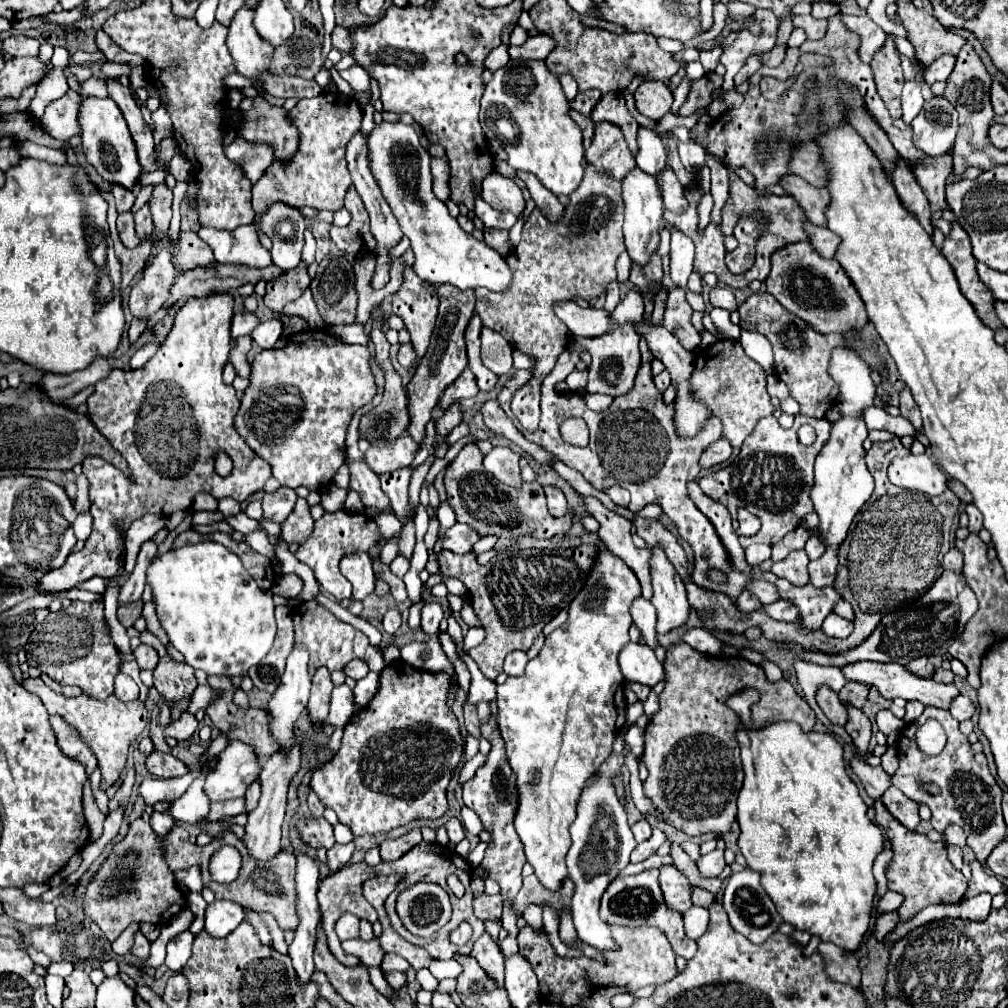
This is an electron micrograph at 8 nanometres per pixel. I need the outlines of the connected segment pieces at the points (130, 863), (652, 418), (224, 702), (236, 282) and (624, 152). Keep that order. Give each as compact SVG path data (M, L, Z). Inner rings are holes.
M142 818L130 824L126 840L122 838L112 846L112 852L96 876L92 876L84 894L84 914L98 924L108 940L116 940L130 922L160 924L164 918L178 914L184 906L184 892L176 886L174 874L162 858L160 836L156 836Z
M646 340L640 342L640 354L642 354L642 366L636 376L636 384L630 394L620 396L614 400L606 410L592 412L580 394L556 394L546 380L542 384L542 420L540 428L536 432L526 432L522 428L522 434L526 440L546 448L554 456L558 456L566 466L578 470L596 490L608 490L610 486L622 486L632 494L630 510L638 512L648 504L658 504L662 512L678 526L678 532L682 540L686 540L692 546L694 560L692 560L692 582L700 584L706 590L724 592L732 602L736 604L738 596L746 586L746 576L740 572L734 572L730 568L730 562L726 562L726 552L722 548L722 542L718 540L718 534L714 532L714 526L710 520L696 508L696 504L688 498L686 484L690 480L698 478L700 472L700 456L706 450L708 444L718 440L722 436L722 422L712 414L710 420L704 424L702 432L694 438L680 438L674 430L674 406L664 402L662 392L654 386L652 380L652 354L646 348ZM558 416L582 416L590 428L590 444L586 448L574 448L566 444L558 436ZM712 566L720 566L728 574L728 582L724 586L718 586L710 582L704 572Z
M208 676L208 686L212 690L220 690L220 696L210 702L210 706L206 708L206 714L210 716L210 720L214 722L214 726L222 732L228 732L230 740L246 740L246 744L254 744L254 748L258 748L258 756L268 758L279 749L278 744L272 737L270 732L270 714L266 710L242 710L238 706L234 706L232 702L232 694L236 692L236 686L230 678L226 676Z
M214 264L212 266L198 266L192 270L178 272L174 284L170 286L170 296L162 308L170 308L178 300L188 300L194 296L204 296L210 292L230 292L240 288L242 284L256 284L258 280L272 280L284 274L282 268L276 264L268 268L246 268L240 264Z
M608 120L596 124L592 146L586 150L586 160L616 180L622 180L636 168L636 158L630 152L622 130Z

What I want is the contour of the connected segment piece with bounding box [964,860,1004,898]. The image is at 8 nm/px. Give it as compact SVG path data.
M974 860L972 862L972 878L968 880L968 888L966 888L964 898L972 898L982 892L988 892L994 896L998 892L1004 892L1004 884L996 876L988 874L978 860Z

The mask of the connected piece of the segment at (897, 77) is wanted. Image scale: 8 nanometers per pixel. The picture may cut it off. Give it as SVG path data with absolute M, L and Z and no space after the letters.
M886 40L886 44L876 52L876 56L870 62L876 90L880 98L884 100L888 112L892 118L900 118L900 92L904 86L904 76L900 68L898 50L892 40Z

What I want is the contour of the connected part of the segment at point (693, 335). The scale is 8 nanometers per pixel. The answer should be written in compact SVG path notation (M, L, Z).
M674 288L668 294L666 300L666 312L662 324L674 332L676 338L680 338L684 348L698 348L700 344L700 334L692 326L692 306L686 300L684 288Z

